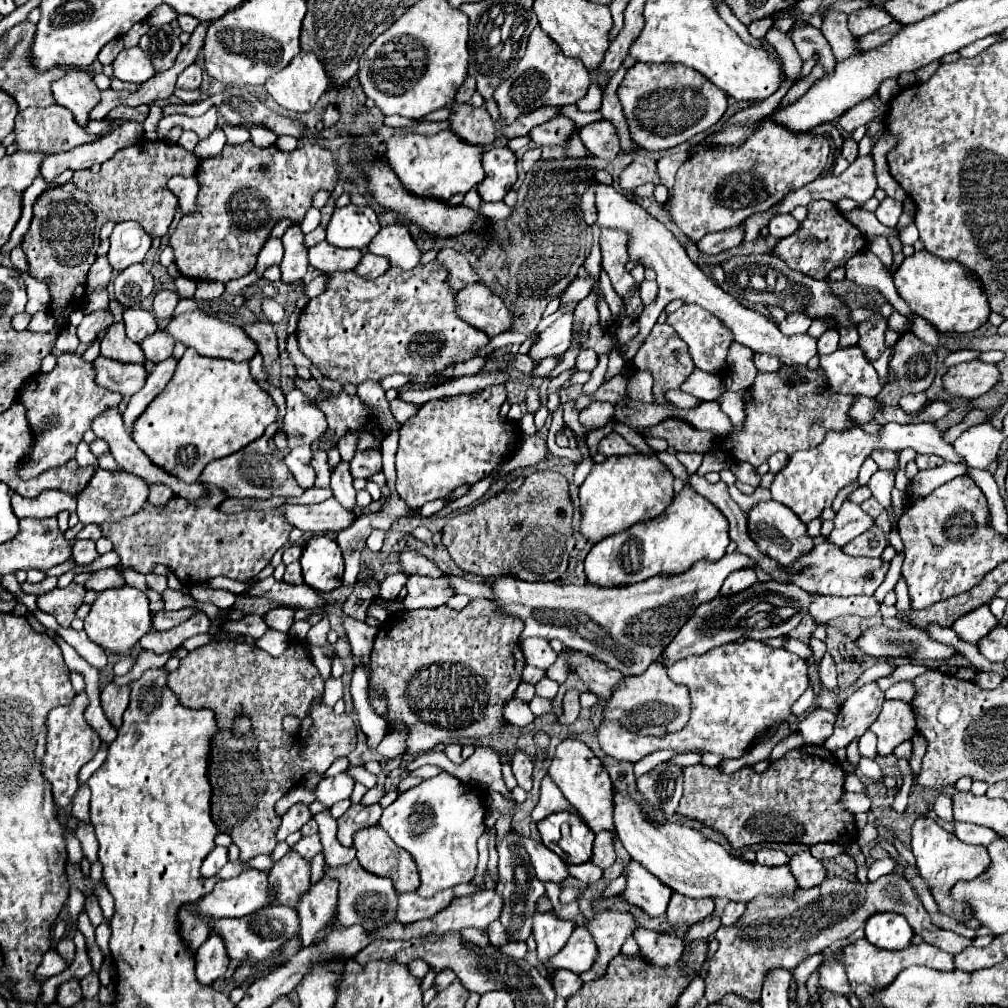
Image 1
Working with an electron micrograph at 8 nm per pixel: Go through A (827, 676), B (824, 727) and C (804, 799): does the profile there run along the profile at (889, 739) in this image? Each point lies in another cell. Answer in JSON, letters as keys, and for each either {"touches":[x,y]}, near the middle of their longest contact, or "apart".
{"A":"apart","B":"apart","C":"apart"}

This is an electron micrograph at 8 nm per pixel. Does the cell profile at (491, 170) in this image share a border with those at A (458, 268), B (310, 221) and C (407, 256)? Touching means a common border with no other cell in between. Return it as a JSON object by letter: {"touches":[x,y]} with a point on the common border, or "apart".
{"A":"apart","B":"apart","C":"apart"}

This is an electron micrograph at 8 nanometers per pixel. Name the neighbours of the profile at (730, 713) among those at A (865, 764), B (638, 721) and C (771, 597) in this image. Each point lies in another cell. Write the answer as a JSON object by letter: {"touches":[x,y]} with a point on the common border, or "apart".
{"A":"apart","B":{"touches":[690,709]},"C":{"touches":[714,648]}}

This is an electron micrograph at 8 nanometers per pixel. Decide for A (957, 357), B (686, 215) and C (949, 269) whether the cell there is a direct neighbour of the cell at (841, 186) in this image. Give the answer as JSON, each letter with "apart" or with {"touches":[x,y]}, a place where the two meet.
{"A":"apart","B":{"touches":[801,187]},"C":"apart"}

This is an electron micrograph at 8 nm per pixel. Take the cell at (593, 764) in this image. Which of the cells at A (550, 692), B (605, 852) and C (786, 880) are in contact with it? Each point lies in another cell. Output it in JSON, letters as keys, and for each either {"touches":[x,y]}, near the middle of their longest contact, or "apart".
{"A":"apart","B":{"touches":[604,830]},"C":{"touches":[613,811]}}

